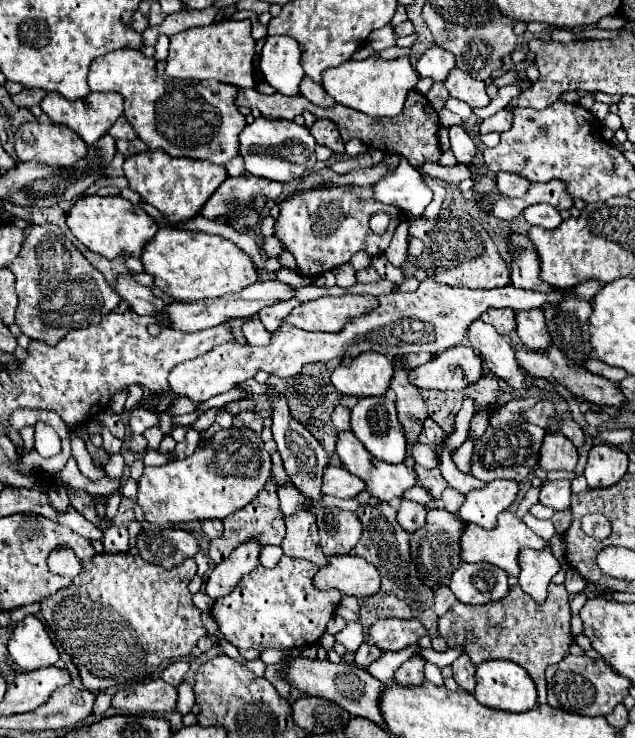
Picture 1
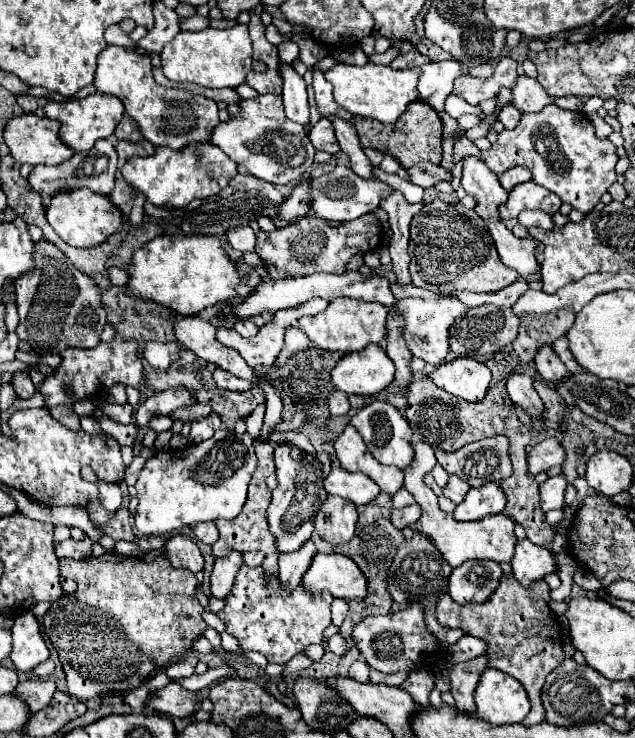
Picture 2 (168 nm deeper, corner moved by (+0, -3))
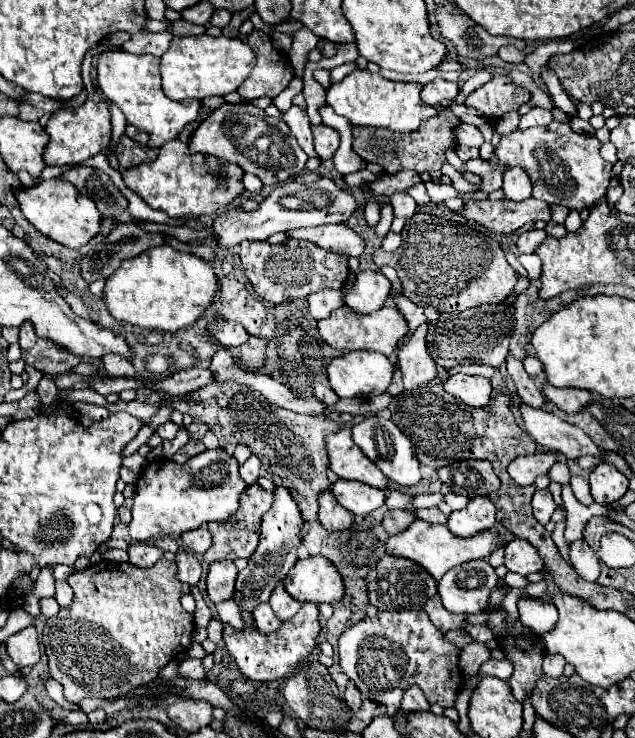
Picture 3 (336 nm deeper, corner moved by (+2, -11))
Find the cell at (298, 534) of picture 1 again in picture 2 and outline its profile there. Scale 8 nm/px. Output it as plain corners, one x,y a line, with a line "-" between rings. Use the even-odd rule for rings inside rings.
308,540
298,552
290,552
290,554
282,554
278,558
278,566
280,566
280,584
284,590
294,590
300,586
300,580
304,576
304,572
308,570
312,558
316,554
316,546

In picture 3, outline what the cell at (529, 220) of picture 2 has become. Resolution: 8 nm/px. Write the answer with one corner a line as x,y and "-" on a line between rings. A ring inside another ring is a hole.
529,230
522,233
517,241
518,250
521,254
530,254
535,252
535,249
547,237
544,230

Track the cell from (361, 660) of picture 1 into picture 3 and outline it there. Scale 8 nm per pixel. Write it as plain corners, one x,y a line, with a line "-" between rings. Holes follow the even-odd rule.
348,684
346,686
346,692
344,692
346,696
344,696
344,700
346,700
346,704
350,706
350,708
360,708
360,704
362,704
362,696
360,696
360,690
356,688
356,684

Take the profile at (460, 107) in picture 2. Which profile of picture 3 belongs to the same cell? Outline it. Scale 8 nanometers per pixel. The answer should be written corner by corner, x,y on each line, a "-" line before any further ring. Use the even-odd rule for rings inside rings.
356,70
348,74
342,82
330,84
326,90
326,102
334,108
336,114
348,118
358,126
382,126
392,132
412,132
426,118
438,116
439,111
422,102
420,98
422,84
418,82
392,82
380,74
370,74
368,70

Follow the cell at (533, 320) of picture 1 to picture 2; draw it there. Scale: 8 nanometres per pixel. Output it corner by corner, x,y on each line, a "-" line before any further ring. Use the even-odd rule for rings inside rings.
544,346
538,350
536,354
536,372
542,376
544,382
550,382
550,384
558,384
560,380
566,380
570,374
570,370
562,364
562,360
552,352
550,346

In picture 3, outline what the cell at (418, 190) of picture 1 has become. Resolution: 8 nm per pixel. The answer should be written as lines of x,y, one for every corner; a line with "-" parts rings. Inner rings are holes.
320,178
318,182
306,186
300,182
288,182
284,186
276,186
268,198
260,202
256,212
244,210
228,210
214,220
214,232
218,234
218,244
222,248
232,248
242,240
266,240
274,232
284,232
290,228
302,226
322,226
322,224
342,224
356,216
360,204
352,196
348,188
340,188
332,178

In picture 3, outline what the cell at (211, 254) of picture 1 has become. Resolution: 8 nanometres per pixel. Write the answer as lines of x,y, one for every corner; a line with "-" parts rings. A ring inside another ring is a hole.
158,246
122,262
122,266
106,278
104,302
118,320
146,330
176,332
192,326
216,300
218,292
220,282
206,260
188,252
178,252
170,246

